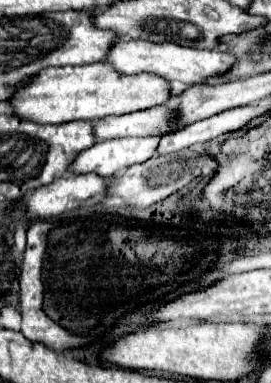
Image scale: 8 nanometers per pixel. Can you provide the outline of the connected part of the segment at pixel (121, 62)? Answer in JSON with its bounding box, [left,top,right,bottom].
[106,39,234,94]

